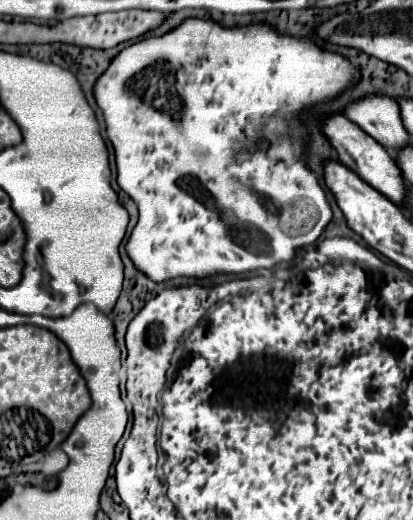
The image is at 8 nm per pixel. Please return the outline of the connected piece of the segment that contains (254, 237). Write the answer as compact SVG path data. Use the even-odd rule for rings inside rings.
M186 19L180 27L176 27L174 31L170 31L170 33L166 33L166 35L162 35L162 37L150 37L150 39L144 39L144 41L138 41L138 43L134 43L134 45L130 45L130 47L126 47L124 51L120 51L116 57L114 57L114 61L110 63L110 67L106 69L106 73L96 81L96 87L94 87L94 97L96 97L96 103L98 103L98 107L102 109L102 115L104 115L104 123L106 123L106 135L108 135L108 139L110 139L110 143L112 143L112 147L114 147L114 157L116 157L116 171L118 171L118 185L120 185L120 189L122 191L126 191L132 199L134 199L134 203L138 205L139 219L136 227L134 227L134 231L130 236L130 241L128 241L128 245L126 245L126 251L128 251L128 255L130 255L130 259L134 261L134 265L142 271L142 273L146 273L152 281L168 281L168 279L174 279L175 277L192 277L192 279L206 279L206 277L210 277L210 275L216 275L216 273L246 273L246 271L254 271L254 269L270 269L270 267L274 267L276 263L280 263L280 261L292 261L294 257L296 257L296 251L298 251L298 247L302 247L302 245L308 245L308 243L314 243L318 237L320 237L320 233L324 231L324 227L330 223L330 219L332 219L332 211L330 211L330 205L328 205L328 201L326 201L326 193L324 193L324 189L318 185L318 179L316 179L316 175L312 173L311 170L304 164L303 154L304 147L307 143L309 143L308 134L304 134L303 130L301 131L302 123L298 119L291 119L294 112L306 112L311 108L316 107L320 104L320 101L328 101L328 99L332 99L332 97L336 97L340 91L344 91L344 89L348 89L350 85L354 85L356 83L356 79L358 79L358 73L356 73L356 67L352 67L352 63L348 63L348 59L344 59L342 55L336 55L336 53L326 53L326 51L322 51L322 49L318 49L310 39L294 39L294 37L288 37L288 35L280 35L276 29L272 29L272 27L268 27L268 25L252 25L252 27L238 27L238 29L224 29L224 27L220 27L218 23L214 23L214 21L206 21L206 19ZM275 118L275 131L279 133L282 141L278 143L275 139L271 140L269 145L266 145L265 137L262 135L262 129ZM240 148L246 149L250 155L244 159L244 161L240 161L238 159L238 151Z

